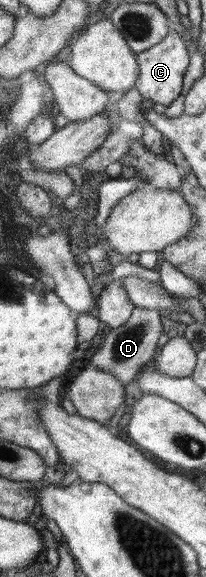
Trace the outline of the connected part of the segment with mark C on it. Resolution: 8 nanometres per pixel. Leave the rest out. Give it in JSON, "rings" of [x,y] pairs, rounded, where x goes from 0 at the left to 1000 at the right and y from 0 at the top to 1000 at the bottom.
{"rings":[[[820,52],[816,61],[777,75],[665,94],[660,106],[675,113],[675,132],[660,139],[655,153],[680,161],[689,172],[816,185],[874,166],[883,137],[917,111],[903,81],[898,71],[845,52]]]}

